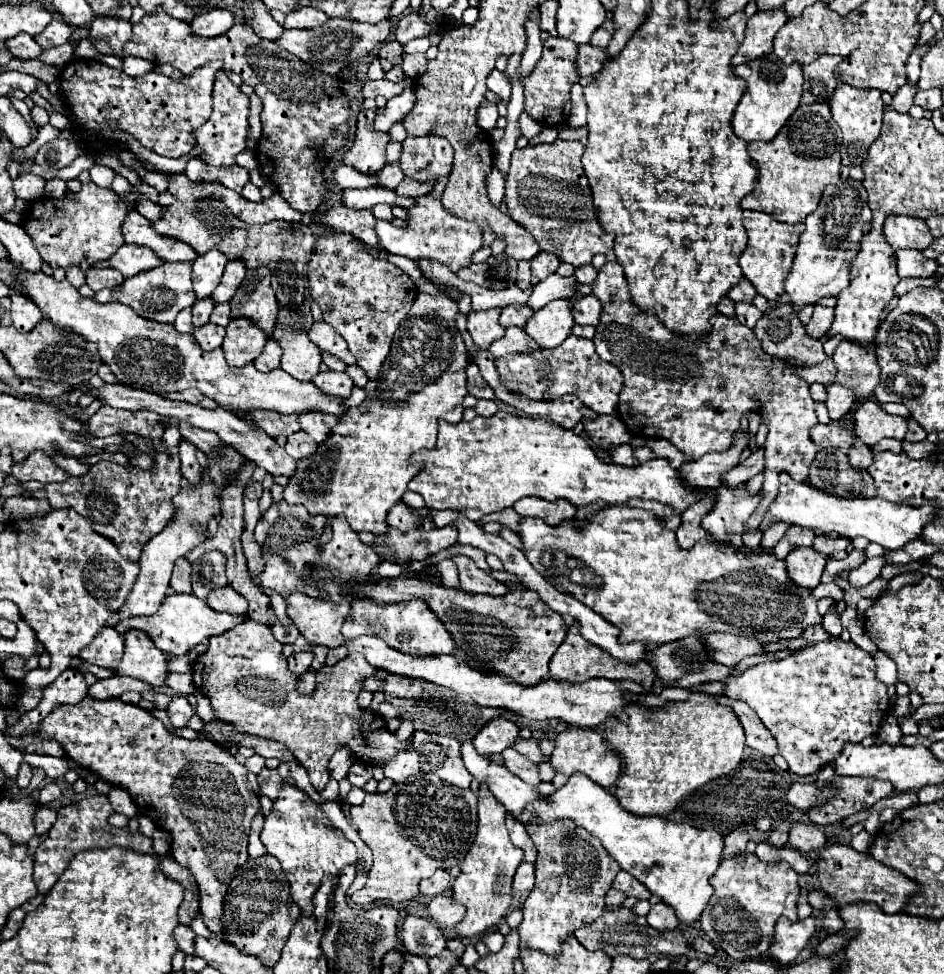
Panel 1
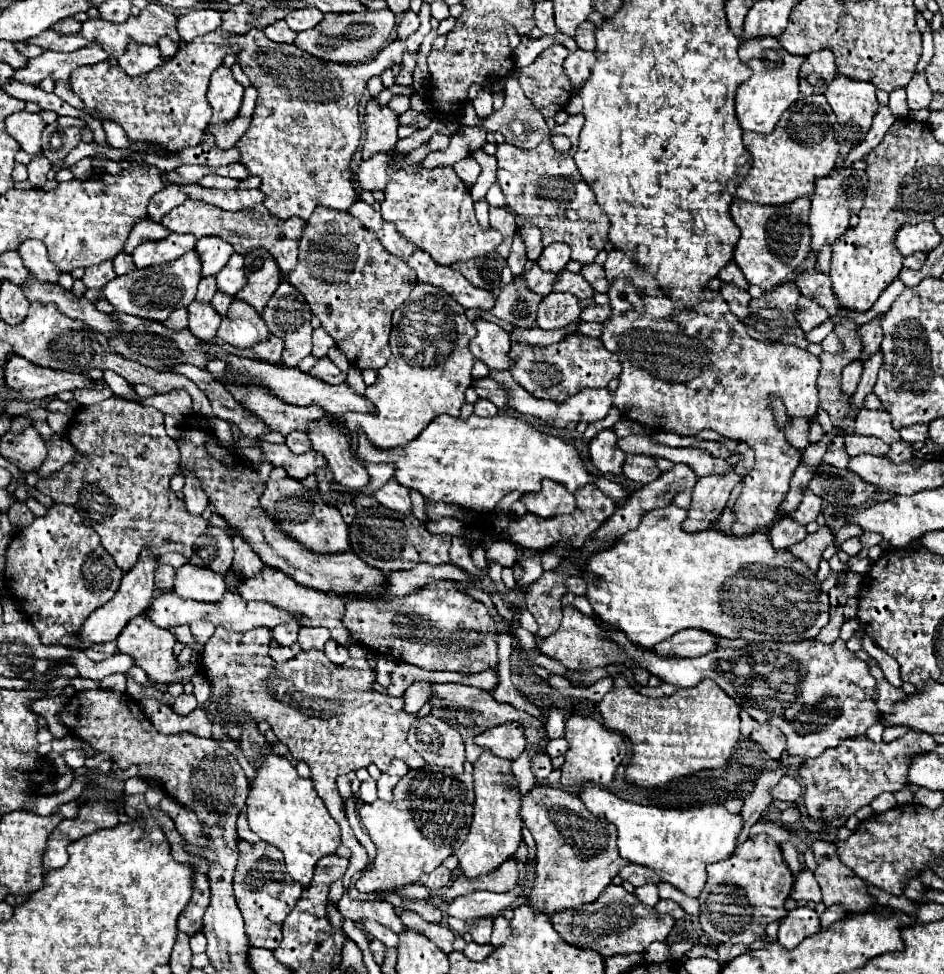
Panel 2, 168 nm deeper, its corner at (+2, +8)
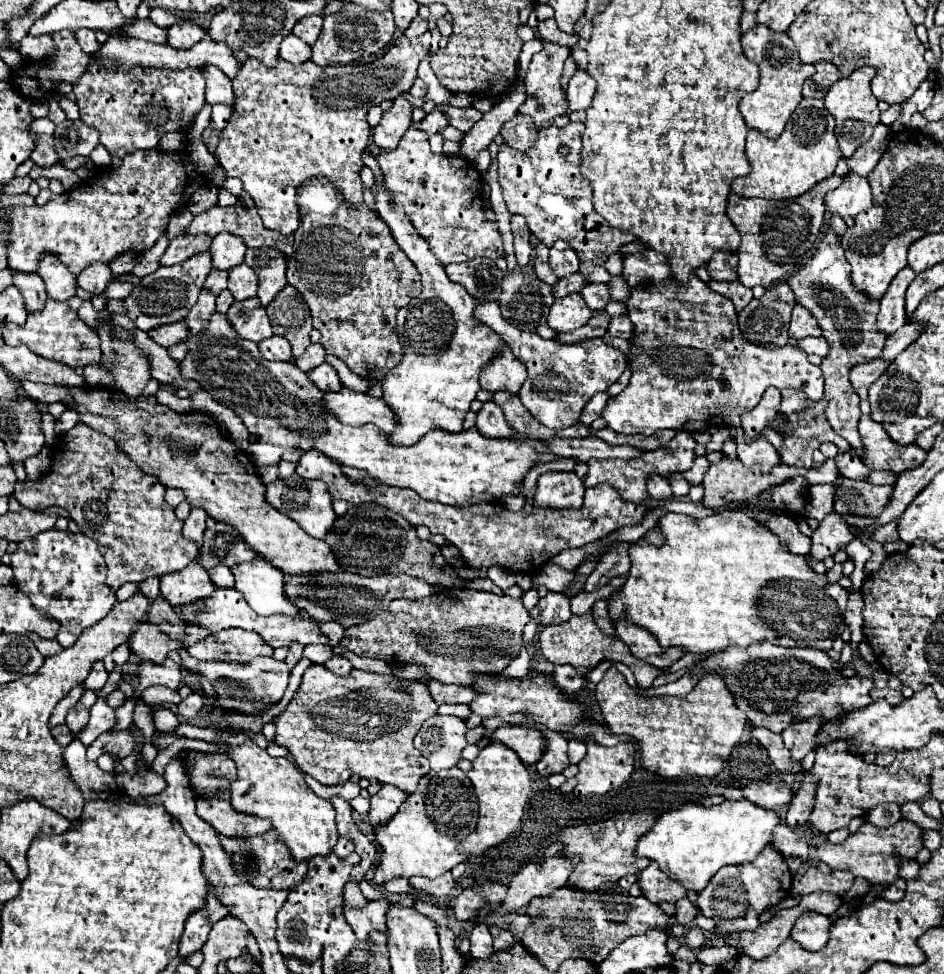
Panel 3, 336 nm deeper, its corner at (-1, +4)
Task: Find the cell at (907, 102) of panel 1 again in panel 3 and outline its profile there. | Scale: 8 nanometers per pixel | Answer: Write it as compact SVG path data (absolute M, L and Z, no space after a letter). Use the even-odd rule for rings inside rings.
M829 176L821 180L809 194L795 200L761 200L761 198L741 198L737 194L729 196L727 216L741 234L741 246L737 250L737 274L741 284L747 288L763 286L769 288L783 282L787 274L795 274L805 266L809 256L815 254L817 240L821 236L821 226L825 220L823 196L837 186L841 186L845 176Z

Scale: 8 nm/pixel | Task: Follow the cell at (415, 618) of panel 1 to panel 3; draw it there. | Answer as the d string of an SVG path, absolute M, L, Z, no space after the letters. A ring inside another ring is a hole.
M469 588L441 593L441 604L427 600L395 599L389 610L371 622L349 626L341 646L357 656L385 660L389 666L415 664L441 684L471 686L481 674L497 674L519 654L521 634L529 612L521 600Z

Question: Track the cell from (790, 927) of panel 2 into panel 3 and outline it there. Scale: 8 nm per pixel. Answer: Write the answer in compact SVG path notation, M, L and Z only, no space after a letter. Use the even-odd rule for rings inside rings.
M805 912L797 918L791 938L799 942L805 950L821 950L829 938L829 918L817 912Z

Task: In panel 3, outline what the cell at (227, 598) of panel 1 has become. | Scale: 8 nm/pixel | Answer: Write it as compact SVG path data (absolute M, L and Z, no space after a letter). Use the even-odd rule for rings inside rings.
M195 560L181 572L171 572L159 578L161 580L161 596L171 606L181 606L195 602L199 598L213 596L215 584L209 578L209 572Z

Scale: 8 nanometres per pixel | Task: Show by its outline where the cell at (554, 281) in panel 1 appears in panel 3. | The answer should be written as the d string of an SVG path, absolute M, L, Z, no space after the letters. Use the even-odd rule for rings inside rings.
M585 284L579 294L585 298L587 306L589 306L593 312L595 312L595 310L603 310L603 308L607 306L607 302L611 300L611 298L609 298L609 290L607 290L605 284Z

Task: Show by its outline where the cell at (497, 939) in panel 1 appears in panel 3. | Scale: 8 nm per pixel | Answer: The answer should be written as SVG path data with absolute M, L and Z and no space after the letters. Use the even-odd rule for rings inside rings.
M477 922L469 940L471 940L471 956L473 958L489 958L495 952L493 938L489 934L489 926L483 922Z

